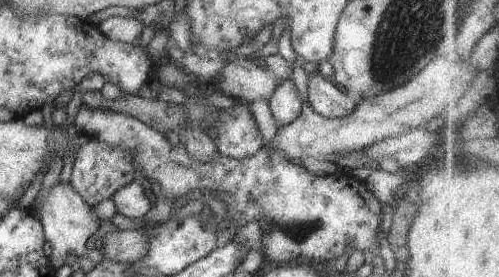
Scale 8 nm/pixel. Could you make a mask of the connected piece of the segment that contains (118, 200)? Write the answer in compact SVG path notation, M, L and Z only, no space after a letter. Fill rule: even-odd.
M130 183L118 190L112 196L112 200L116 205L117 213L130 219L144 220L146 215L150 217L154 212L154 202L143 186Z

